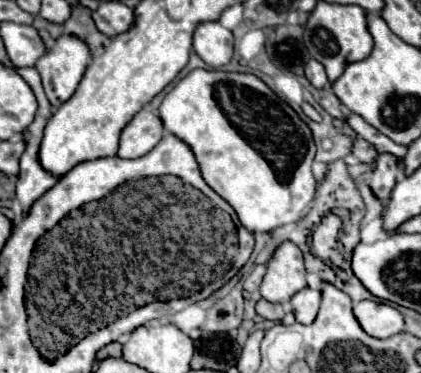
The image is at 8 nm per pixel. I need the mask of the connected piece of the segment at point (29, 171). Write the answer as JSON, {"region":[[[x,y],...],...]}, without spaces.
{"region":[[[17,69],[21,73],[21,77],[33,87],[35,97],[39,101],[39,109],[37,109],[37,117],[35,121],[29,125],[27,133],[29,139],[25,139],[27,149],[21,157],[21,171],[19,171],[19,179],[17,179],[17,199],[23,207],[23,213],[27,213],[27,209],[31,209],[31,205],[47,191],[55,185],[55,177],[49,175],[37,161],[37,153],[39,153],[39,143],[43,137],[43,127],[45,121],[51,117],[51,103],[45,97],[45,91],[41,87],[41,79],[39,73],[35,69]]]}

